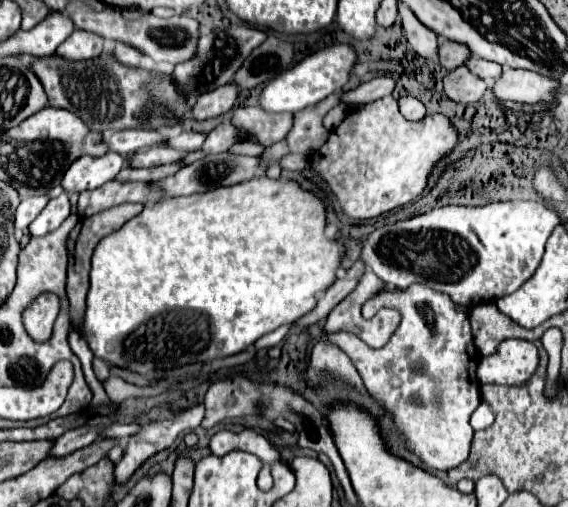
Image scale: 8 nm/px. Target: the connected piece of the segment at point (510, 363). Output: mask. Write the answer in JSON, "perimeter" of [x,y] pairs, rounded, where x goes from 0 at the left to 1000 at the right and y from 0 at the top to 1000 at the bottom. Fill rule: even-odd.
{"perimeter":[[[882,671],[864,702],[847,706],[840,746],[850,757],[914,761],[949,718],[945,686],[931,671]]]}

